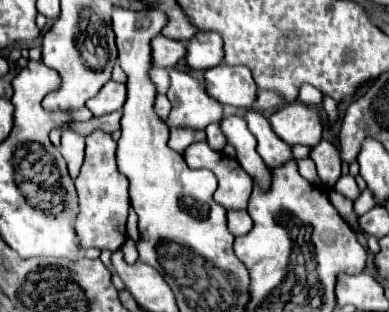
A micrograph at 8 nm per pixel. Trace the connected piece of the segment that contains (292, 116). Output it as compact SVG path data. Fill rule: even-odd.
M289 103L269 117L269 123L279 139L289 145L315 147L321 141L323 123L317 109Z

